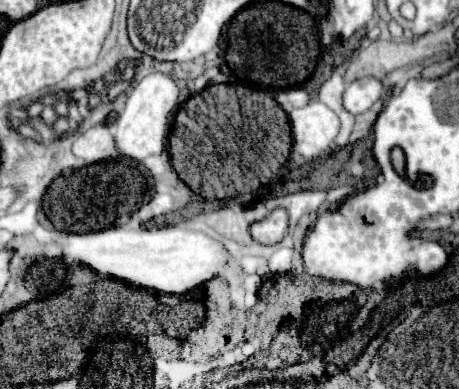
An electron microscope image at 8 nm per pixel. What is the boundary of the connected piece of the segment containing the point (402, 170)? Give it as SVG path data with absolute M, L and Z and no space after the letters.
M394 148L394 150L392 150L392 164L394 164L394 170L396 170L402 178L406 178L406 160L404 160L402 148Z

